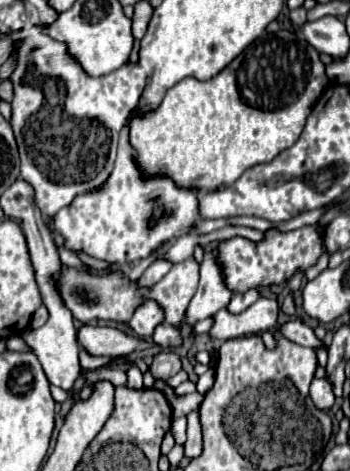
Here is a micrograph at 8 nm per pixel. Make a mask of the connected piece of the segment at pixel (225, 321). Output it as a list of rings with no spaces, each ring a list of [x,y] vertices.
[[[261,297],[243,313],[237,313],[237,315],[229,313],[229,309],[217,311],[213,315],[213,327],[209,329],[209,335],[221,341],[245,337],[245,335],[257,335],[257,333],[275,329],[277,315],[279,315],[277,301]]]

